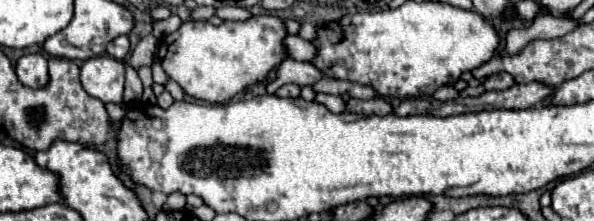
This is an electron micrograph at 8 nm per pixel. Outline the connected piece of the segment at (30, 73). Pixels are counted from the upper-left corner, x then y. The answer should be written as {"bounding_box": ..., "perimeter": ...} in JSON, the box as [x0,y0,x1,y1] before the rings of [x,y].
{"bounding_box":[16,54,50,88],"perimeter":[[[28,54],[22,56],[16,64],[18,80],[28,88],[44,88],[50,82],[48,64],[42,54]]]}

